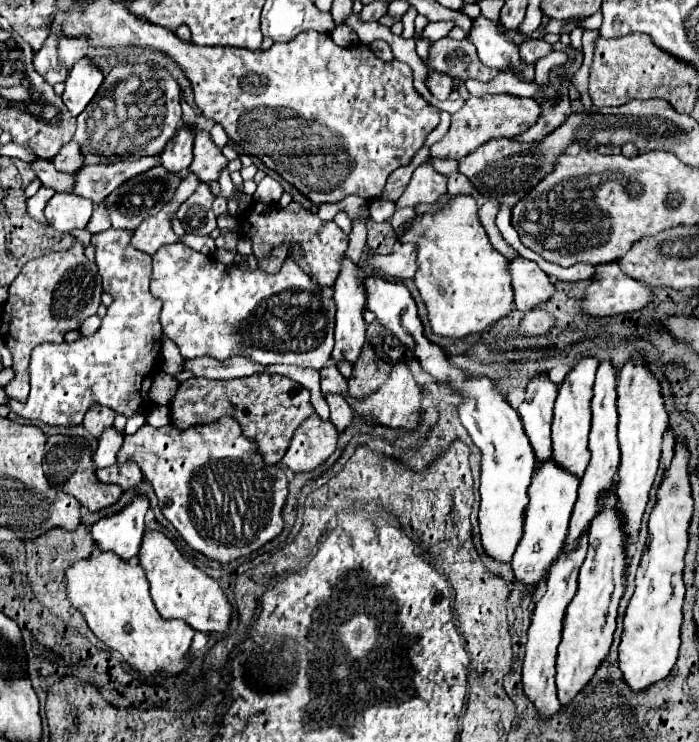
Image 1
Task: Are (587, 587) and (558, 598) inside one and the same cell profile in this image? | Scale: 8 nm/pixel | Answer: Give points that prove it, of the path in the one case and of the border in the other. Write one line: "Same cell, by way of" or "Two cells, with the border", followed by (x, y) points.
Two cells, with the border (555, 678), (557, 651), (562, 641), (564, 618), (570, 602), (572, 602), (578, 591), (579, 571), (586, 559), (588, 549), (587, 535)

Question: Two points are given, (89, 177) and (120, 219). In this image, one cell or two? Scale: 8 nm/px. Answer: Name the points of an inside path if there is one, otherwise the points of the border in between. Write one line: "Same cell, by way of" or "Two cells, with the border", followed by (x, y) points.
Two cells, with the border (105, 201), (118, 186), (124, 185), (137, 175), (145, 174), (148, 170), (161, 165)

